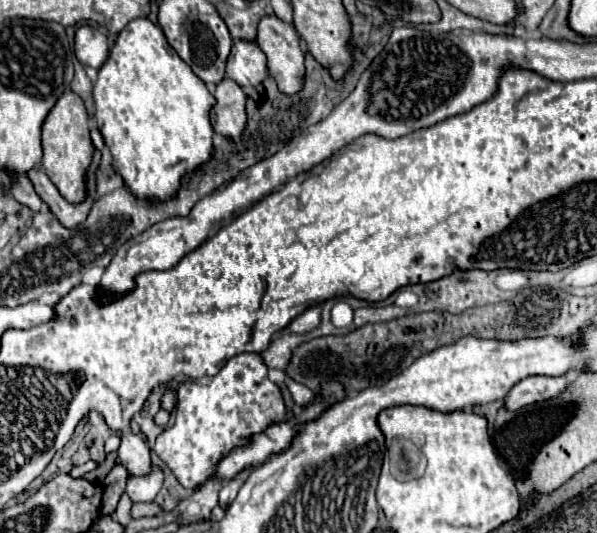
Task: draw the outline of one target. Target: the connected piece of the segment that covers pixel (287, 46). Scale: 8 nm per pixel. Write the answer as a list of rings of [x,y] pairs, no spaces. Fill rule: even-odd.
[[[277,16],[263,18],[257,44],[267,56],[269,76],[277,82],[281,94],[297,94],[305,82],[305,56],[293,24],[285,24]]]

